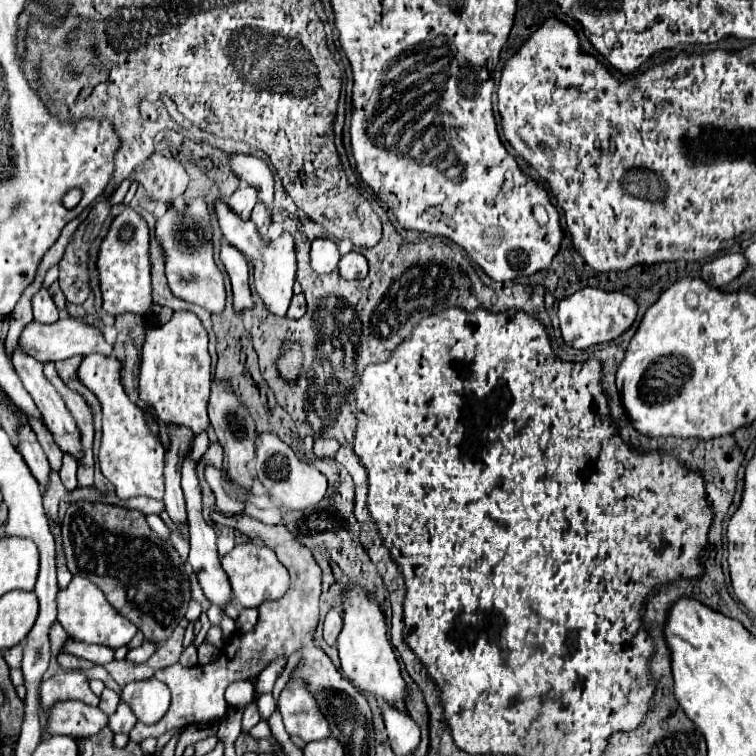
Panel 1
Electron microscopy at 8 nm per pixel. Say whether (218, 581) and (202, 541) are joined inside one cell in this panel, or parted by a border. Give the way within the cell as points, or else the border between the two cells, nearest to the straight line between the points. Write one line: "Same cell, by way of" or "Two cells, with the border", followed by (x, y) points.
Same cell, by way of (208, 561)

